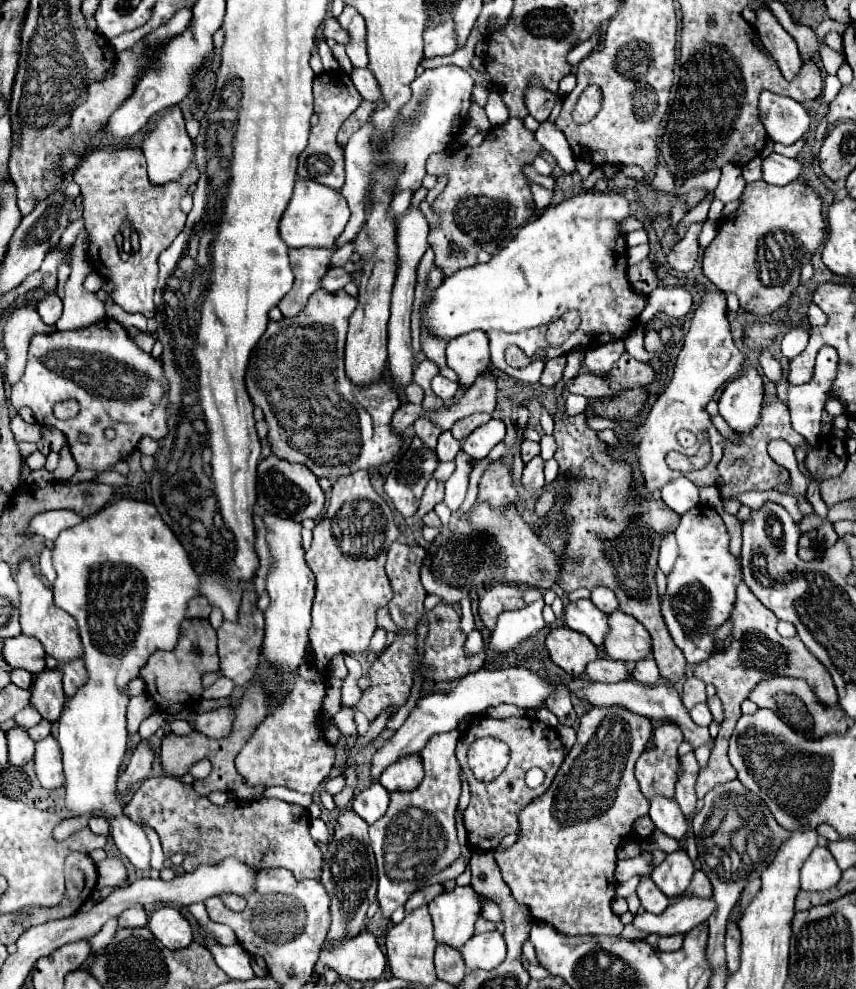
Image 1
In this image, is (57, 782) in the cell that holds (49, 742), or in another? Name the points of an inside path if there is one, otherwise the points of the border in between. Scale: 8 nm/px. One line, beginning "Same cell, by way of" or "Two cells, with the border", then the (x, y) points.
Same cell, by way of (50, 782)

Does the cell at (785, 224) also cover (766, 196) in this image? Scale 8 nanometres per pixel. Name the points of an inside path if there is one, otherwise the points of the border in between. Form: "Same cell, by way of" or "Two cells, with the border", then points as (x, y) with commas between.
Same cell, by way of (772, 213)

